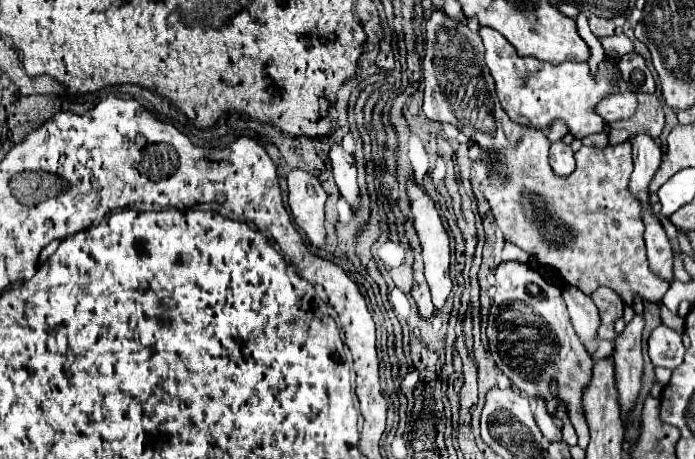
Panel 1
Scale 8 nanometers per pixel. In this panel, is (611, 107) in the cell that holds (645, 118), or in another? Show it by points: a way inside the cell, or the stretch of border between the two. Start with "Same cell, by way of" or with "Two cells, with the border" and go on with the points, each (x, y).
Two cells, with the border (609, 123), (633, 117), (638, 106), (635, 93)

